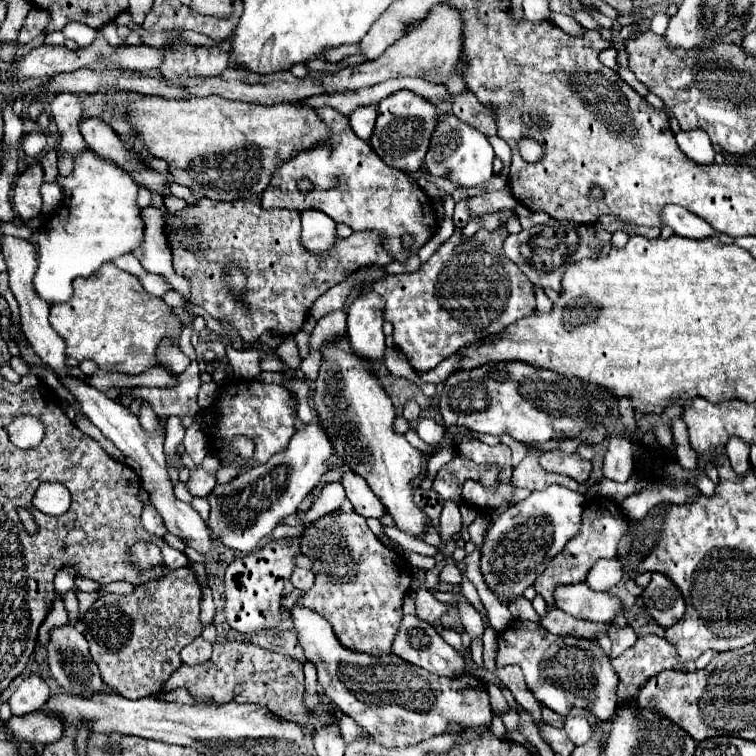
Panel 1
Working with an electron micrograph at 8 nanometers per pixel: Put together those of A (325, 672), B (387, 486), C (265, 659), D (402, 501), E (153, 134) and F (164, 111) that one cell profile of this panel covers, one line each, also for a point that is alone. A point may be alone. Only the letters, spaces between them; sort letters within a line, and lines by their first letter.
A
B D
C
E F

